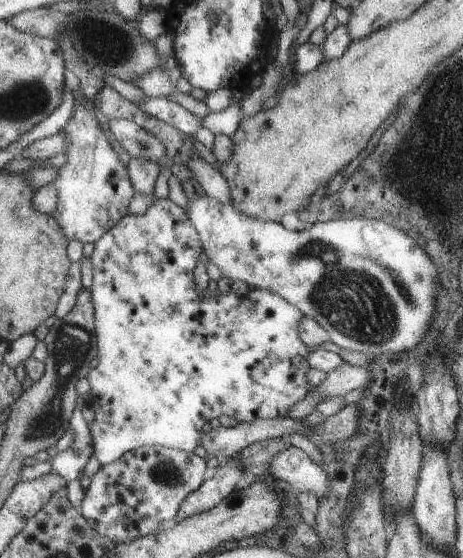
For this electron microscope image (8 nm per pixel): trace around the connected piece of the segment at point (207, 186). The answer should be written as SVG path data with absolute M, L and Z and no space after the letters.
M197 153L190 155L188 166L193 178L207 197L224 205L231 204L230 188L220 172L215 172L207 162L197 156Z

